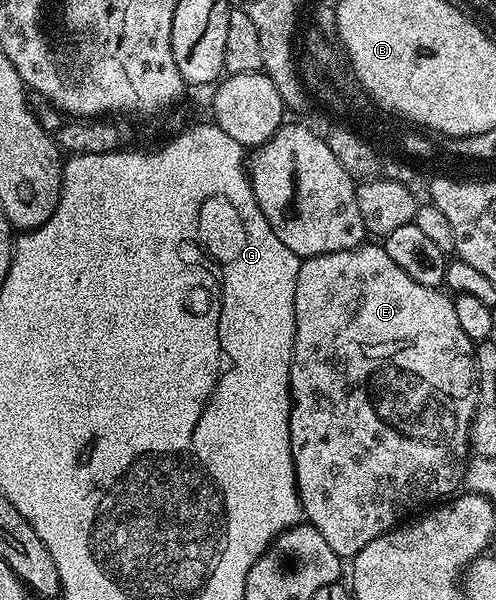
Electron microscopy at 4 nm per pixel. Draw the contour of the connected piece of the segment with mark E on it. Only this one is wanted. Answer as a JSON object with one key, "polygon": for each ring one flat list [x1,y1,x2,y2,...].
{"polygon":[[362,244,356,246,353,250,320,254,314,258,304,259,299,268,299,280,295,280,295,344,293,345,291,376,289,377,289,400,292,402,293,407,289,413,289,439,291,440,291,456,293,457,293,467,295,468,295,480,297,481,297,495,301,501,301,513,307,519,308,525,314,526,318,530,323,536,323,540,327,540,327,545,331,548,331,552,335,552,342,560,353,559,360,550,367,548,367,544,371,544,371,540,375,540,381,534,385,534,388,530,393,529,394,526,404,519,401,517,404,514,411,513,416,506,421,506,424,502,433,504,438,500,448,499,462,489,465,481,467,459,471,454,469,448,469,425,477,407,475,344,467,336,467,332,463,332,463,328,459,328,459,320,455,316,455,308,453,307,453,298,440,289,432,290,431,288,423,288,423,284,415,284,415,280,411,280,411,276,407,276,407,272,403,272,403,268,398,268,395,260,391,260,391,256,387,256,384,245,369,245]]}

